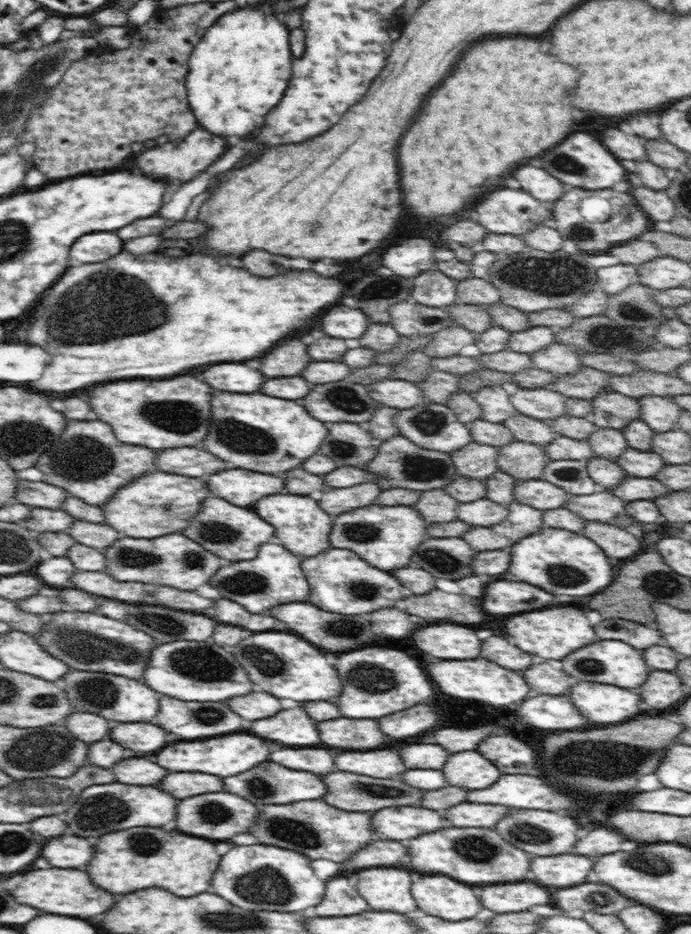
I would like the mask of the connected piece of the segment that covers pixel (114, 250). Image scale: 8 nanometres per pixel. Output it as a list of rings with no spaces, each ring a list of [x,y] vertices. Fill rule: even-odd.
[[[100,232],[100,234],[88,234],[72,246],[72,254],[68,254],[74,264],[90,264],[90,262],[102,262],[122,252],[122,240],[114,232]]]

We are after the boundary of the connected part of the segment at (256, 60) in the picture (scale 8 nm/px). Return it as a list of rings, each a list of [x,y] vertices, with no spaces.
[[[258,2],[260,6],[244,6],[236,10],[236,14],[228,14],[228,18],[220,18],[216,26],[206,30],[204,38],[192,50],[189,58],[188,76],[185,87],[189,108],[208,132],[222,136],[248,136],[264,126],[264,114],[274,108],[284,90],[288,88],[288,80],[292,76],[292,52],[288,44],[288,28],[274,16],[274,11],[267,2]]]

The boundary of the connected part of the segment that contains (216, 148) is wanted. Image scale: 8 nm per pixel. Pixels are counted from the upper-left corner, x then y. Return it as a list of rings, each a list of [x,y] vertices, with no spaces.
[[[194,129],[182,142],[168,141],[163,146],[154,146],[150,149],[143,149],[140,156],[136,158],[136,166],[154,178],[162,178],[162,180],[180,180],[180,182],[188,182],[192,178],[192,174],[203,172],[206,170],[218,156],[222,156],[226,152],[226,142],[224,138],[212,138],[212,134],[208,134],[206,130]]]

